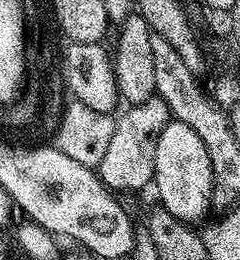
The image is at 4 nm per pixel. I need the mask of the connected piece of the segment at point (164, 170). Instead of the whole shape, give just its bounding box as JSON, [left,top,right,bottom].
[154,119,212,223]

